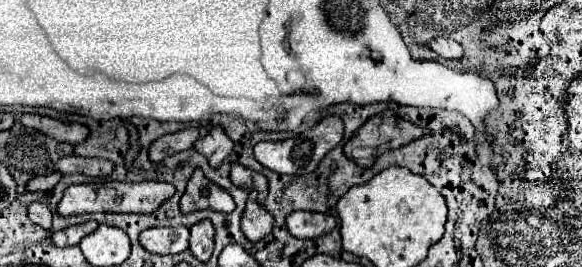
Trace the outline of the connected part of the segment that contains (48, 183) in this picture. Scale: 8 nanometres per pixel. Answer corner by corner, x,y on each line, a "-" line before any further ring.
58,171
50,173
50,175
44,175
44,177
34,177
34,179
28,181
26,191
50,191
50,189
54,189
54,185
60,181
60,177
62,177
62,175
60,175

